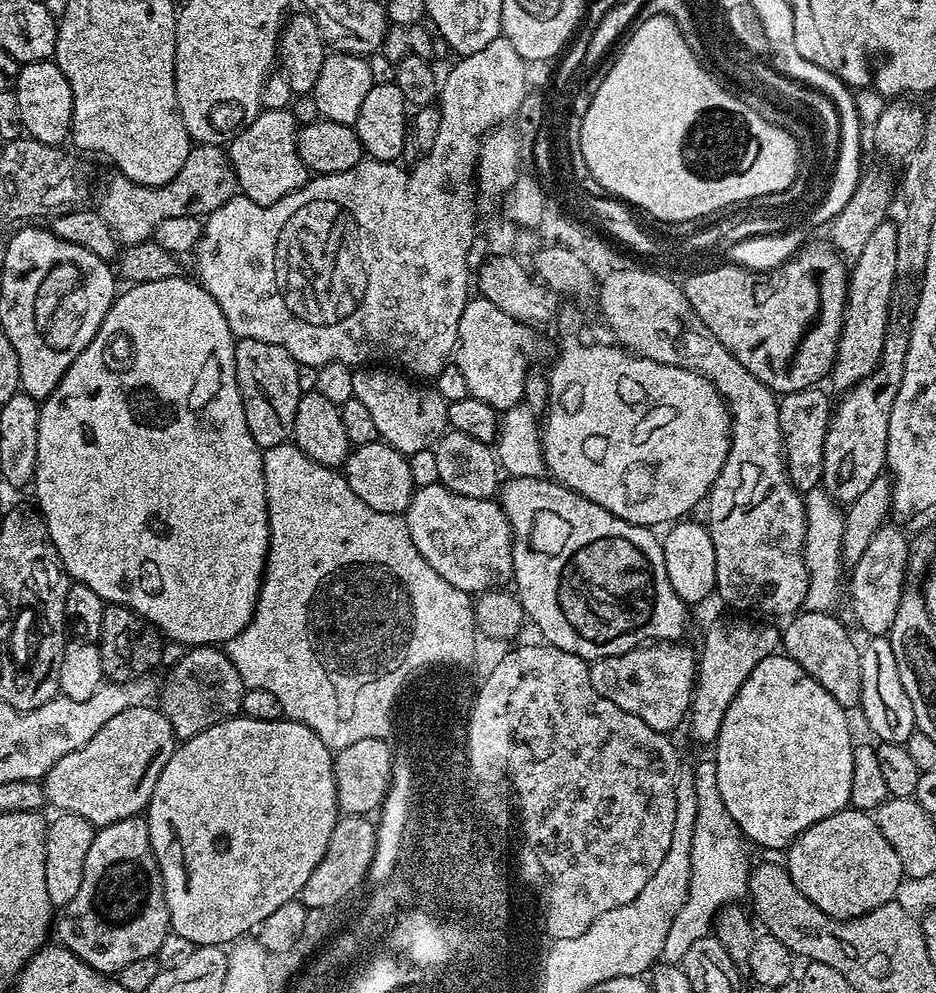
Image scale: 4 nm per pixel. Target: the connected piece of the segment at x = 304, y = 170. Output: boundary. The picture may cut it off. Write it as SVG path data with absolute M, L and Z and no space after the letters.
M283 108L261 111L260 116L244 125L227 145L237 189L243 196L250 198L250 202L258 202L258 206L270 206L286 198L286 194L298 190L310 179L308 168L302 162L296 145L298 123L290 113Z

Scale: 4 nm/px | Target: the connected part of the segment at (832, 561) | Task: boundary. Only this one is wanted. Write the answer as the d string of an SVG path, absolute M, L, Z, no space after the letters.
M821 486L811 488L804 496L804 509L808 515L808 529L804 539L804 564L810 577L804 599L805 612L832 612L836 595L840 592L840 568L842 569L842 534L844 533L844 512Z

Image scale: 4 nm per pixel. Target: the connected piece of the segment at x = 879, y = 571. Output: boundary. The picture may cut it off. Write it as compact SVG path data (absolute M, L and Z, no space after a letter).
M885 524L875 532L865 553L852 566L850 602L852 612L867 637L885 636L901 604L901 594L906 590L904 578L910 564L910 540L898 528Z

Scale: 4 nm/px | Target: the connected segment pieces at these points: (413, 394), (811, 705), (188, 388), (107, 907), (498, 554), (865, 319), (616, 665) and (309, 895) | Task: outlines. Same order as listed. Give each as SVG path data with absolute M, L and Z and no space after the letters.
M360 366L353 371L352 376L354 398L369 408L379 437L404 455L432 448L449 429L449 404L435 387L426 388L405 373L386 366Z
M783 654L758 662L750 678L742 682L742 690L730 702L730 710L722 718L722 730L716 735L714 763L722 802L726 802L730 818L753 845L787 849L802 830L849 807L854 782L854 739L848 716L846 709L838 706L798 662Z
M180 276L174 278L162 278L158 282L146 282L145 284L133 284L125 287L117 295L116 300L110 306L102 326L96 337L74 358L70 370L62 374L62 382L40 404L40 417L38 418L38 454L34 479L36 486L36 500L38 511L44 517L52 544L56 548L58 560L64 563L66 571L72 575L71 579L78 584L90 586L94 594L98 594L108 604L125 604L130 610L134 610L144 620L148 621L159 630L169 641L177 640L183 646L224 646L229 640L233 640L250 622L250 618L256 609L256 599L260 593L260 582L264 574L264 568L268 565L268 503L266 502L266 482L264 481L264 453L254 442L254 434L250 434L250 426L246 426L246 410L242 410L242 398L236 381L236 367L234 366L234 346L237 337L232 335L230 326L226 322L226 314L218 310L218 302L210 298L208 291L195 279L184 280Z
M131 816L122 822L114 822L113 824L103 825L97 831L94 842L90 842L90 850L86 853L86 866L82 870L82 886L78 890L78 894L74 894L74 902L70 902L62 910L61 918L58 920L58 932L60 928L59 943L65 948L69 948L74 955L82 958L82 962L86 962L90 966L94 966L94 970L106 972L109 974L118 974L122 970L122 966L127 966L130 962L135 962L138 958L150 958L156 955L158 946L162 946L162 938L166 938L170 931L170 914L166 906L166 890L162 886L162 874L160 867L154 856L154 850L151 846L150 834L148 833L148 821L140 816Z
M442 483L422 484L412 493L406 513L410 538L418 552L450 586L469 594L483 594L505 587L512 580L512 527L495 499L464 497Z
M885 222L870 234L870 242L862 246L862 254L854 258L848 281L848 305L844 310L842 334L832 363L830 381L843 394L866 378L878 365L884 353L884 339L890 319L888 307L898 281L898 230L896 224Z
M649 642L621 656L591 661L590 682L614 706L622 706L622 710L642 718L654 730L672 734L680 723L685 723L692 707L697 663L697 653L693 649L691 652L684 642Z
M341 815L322 862L314 866L314 874L310 874L306 886L302 886L298 897L300 903L309 910L332 908L342 903L360 883L363 885L369 879L371 864L376 859L376 836L377 825L368 816Z

